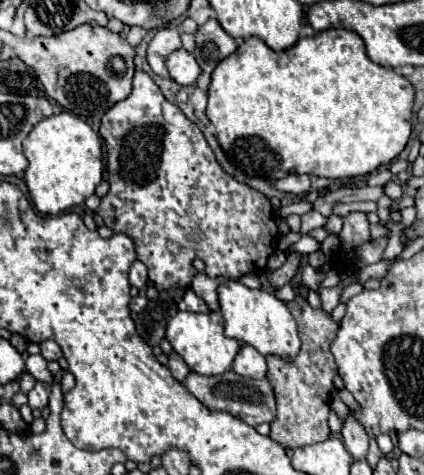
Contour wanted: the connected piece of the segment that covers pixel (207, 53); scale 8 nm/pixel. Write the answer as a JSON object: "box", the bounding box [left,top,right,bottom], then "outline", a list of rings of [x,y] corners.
{"box":[194,20,238,90],"outline":[[[208,20],[206,24],[202,24],[196,32],[196,50],[194,50],[194,56],[202,68],[202,76],[198,78],[196,86],[208,90],[210,74],[214,72],[216,64],[224,60],[228,54],[232,54],[236,46],[238,46],[236,40],[224,32],[218,20]]]}

